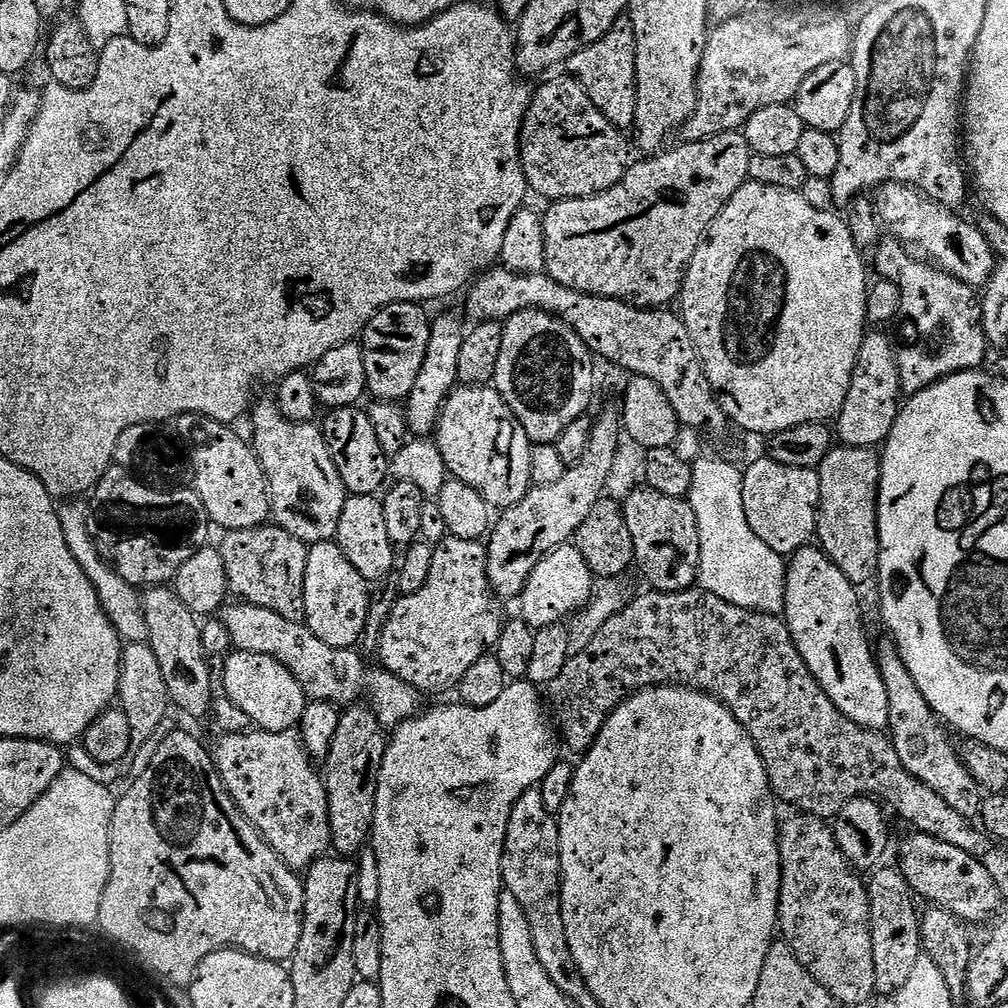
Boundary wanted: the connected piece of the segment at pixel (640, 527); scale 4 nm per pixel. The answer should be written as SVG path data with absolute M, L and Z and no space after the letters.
M643 486L624 498L622 510L630 531L633 559L648 586L660 592L682 592L693 587L699 571L699 532L696 516L688 500L664 496Z

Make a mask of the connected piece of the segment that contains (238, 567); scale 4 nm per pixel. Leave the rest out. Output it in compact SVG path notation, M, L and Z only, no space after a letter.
M268 527L237 528L229 531L225 535L228 537L218 544L224 573L228 579L228 591L241 601L291 617L293 613L288 605L288 595L301 591L308 548L298 538L289 536L285 528Z

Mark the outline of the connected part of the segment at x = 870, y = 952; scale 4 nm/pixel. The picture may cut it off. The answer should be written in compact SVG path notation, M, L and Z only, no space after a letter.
M792 814L788 821L780 824L780 869L782 870L782 886L780 887L780 923L779 931L783 939L792 947L795 954L802 964L826 988L833 999L844 1004L864 1004L871 997L877 995L875 988L874 974L874 950L873 936L871 934L871 902L868 897L868 885L865 877L859 871L852 867L850 861L846 859L839 844L836 841L836 835L831 827L824 824L825 821L818 816L809 816L807 814Z

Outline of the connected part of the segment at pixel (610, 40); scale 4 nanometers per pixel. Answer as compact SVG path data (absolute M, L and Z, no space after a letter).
M617 26L590 46L580 48L566 61L566 72L588 95L590 102L615 128L623 129L636 119L636 39L631 27Z

